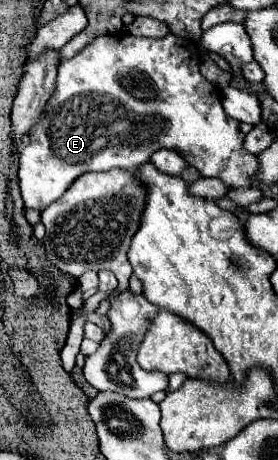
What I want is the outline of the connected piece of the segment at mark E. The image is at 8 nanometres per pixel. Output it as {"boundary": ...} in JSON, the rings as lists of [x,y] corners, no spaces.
{"boundary":[[[127,32],[99,36],[79,54],[65,60],[59,66],[55,92],[29,130],[31,142],[19,150],[19,186],[25,208],[45,210],[81,174],[107,172],[111,168],[133,170],[161,148],[179,152],[203,176],[221,178],[229,188],[251,186],[257,158],[243,150],[245,134],[241,134],[239,122],[223,112],[219,90],[199,72],[199,60],[199,44],[171,32],[163,38],[131,36]]]}

